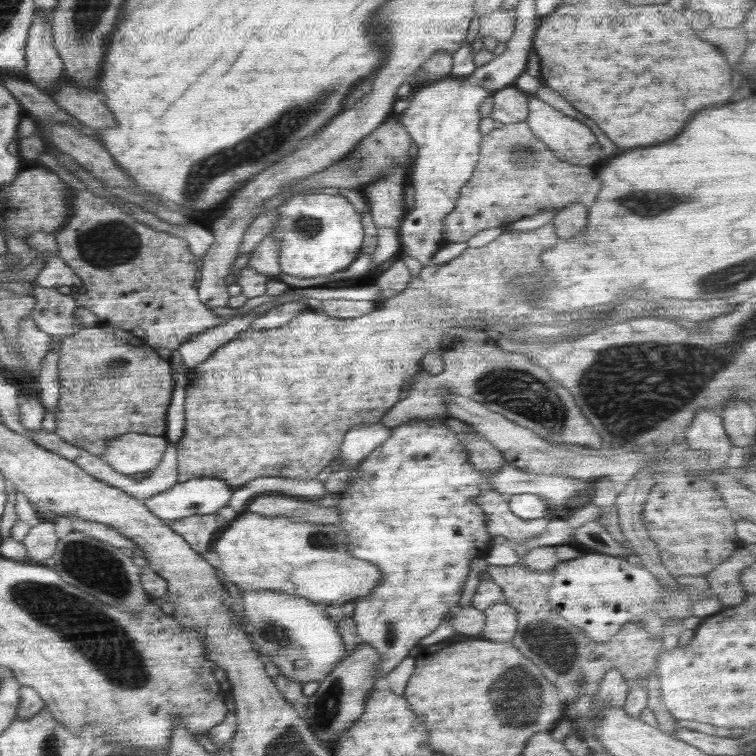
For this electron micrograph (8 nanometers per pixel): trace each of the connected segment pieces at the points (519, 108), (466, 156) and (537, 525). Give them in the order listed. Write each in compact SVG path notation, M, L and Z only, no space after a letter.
M517 84L501 88L492 94L493 109L490 117L501 123L513 124L527 120L529 94L521 91Z
M444 76L414 89L410 107L400 115L401 124L417 146L407 176L414 192L414 205L400 225L400 252L416 258L424 266L434 253L449 244L442 236L442 218L454 210L462 186L468 183L477 166L483 142L479 132L479 107L490 95L486 88L472 84L468 78Z
M489 487L482 488L480 495L474 497L474 501L484 511L486 528L488 528L490 536L504 536L507 541L530 541L534 535L538 535L546 529L546 525L552 520L548 514L555 512L550 510L545 515L546 517L524 520L510 512L507 497Z

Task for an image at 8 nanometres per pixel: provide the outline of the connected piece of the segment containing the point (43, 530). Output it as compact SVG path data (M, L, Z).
M42 520L30 528L21 541L26 545L29 562L43 564L44 560L53 556L58 539L54 522Z

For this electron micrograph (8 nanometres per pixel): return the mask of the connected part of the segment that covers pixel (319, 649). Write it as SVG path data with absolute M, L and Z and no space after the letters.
M266 590L264 592L242 591L242 602L244 604L240 610L251 629L249 637L258 653L265 658L264 661L273 674L286 675L290 681L300 681L302 684L314 681L320 682L344 659L343 654L347 652L346 647L342 644L342 638L337 632L338 624L332 621L325 612L322 612L324 606L321 604L270 590L268 592Z

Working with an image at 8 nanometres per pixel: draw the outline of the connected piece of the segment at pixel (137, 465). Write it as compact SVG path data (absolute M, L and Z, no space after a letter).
M126 433L106 441L101 459L116 472L129 475L153 471L166 453L168 442L164 435Z

